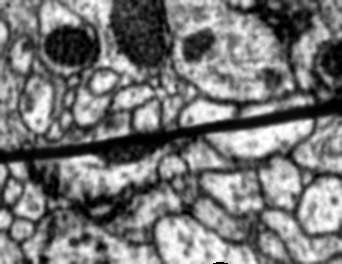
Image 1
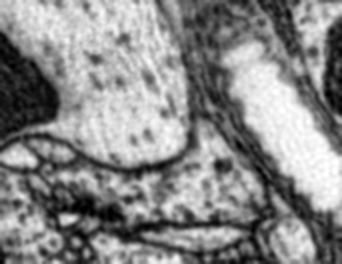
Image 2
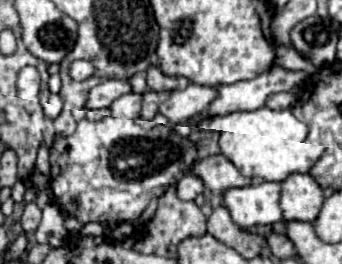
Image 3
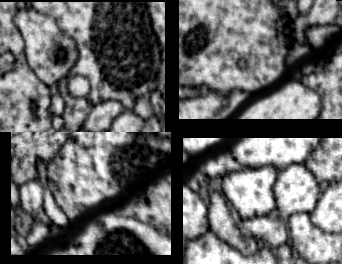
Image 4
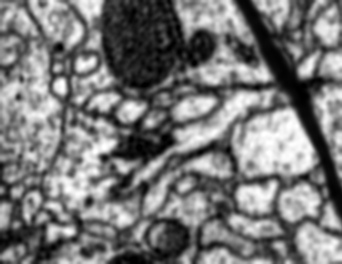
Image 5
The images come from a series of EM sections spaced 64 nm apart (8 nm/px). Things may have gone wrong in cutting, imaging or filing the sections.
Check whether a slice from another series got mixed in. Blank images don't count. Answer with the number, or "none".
2

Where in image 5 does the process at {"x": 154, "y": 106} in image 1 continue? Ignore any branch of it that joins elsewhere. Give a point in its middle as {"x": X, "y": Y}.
{"x": 130, "y": 113}

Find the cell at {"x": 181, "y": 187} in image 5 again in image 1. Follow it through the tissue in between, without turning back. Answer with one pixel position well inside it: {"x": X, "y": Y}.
{"x": 172, "y": 165}

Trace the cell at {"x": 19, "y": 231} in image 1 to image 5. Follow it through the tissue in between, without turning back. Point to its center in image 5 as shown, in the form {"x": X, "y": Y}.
{"x": 13, "y": 253}

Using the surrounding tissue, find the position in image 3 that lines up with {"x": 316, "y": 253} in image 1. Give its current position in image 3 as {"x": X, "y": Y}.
{"x": 338, "y": 255}

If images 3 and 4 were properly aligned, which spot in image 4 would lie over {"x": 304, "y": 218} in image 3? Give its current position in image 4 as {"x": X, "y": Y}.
{"x": 304, "y": 205}

